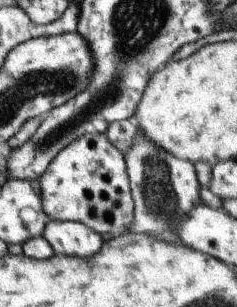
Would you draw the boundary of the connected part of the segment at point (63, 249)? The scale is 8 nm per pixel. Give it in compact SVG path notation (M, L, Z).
M53 221L45 225L43 237L51 244L55 254L73 257L93 257L99 253L103 239L99 232L81 222Z

